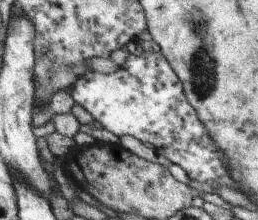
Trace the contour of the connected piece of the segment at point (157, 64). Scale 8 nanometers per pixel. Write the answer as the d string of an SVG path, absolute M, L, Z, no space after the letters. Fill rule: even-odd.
M143 51L140 56L129 53L125 62L119 65L117 70L112 73L87 71L81 77L76 78L71 88L71 96L75 103L83 106L111 134L115 134L117 137L129 134L133 138L141 140L142 143L149 142L149 144L153 144L157 152L164 153L167 160L183 168L190 179L205 182L205 184L218 184L219 186L227 186L227 188L238 188L237 181L232 177L224 161L224 154L212 141L204 124L199 120L197 111L191 106L191 103L185 96L182 82L171 66L169 66L162 51Z

